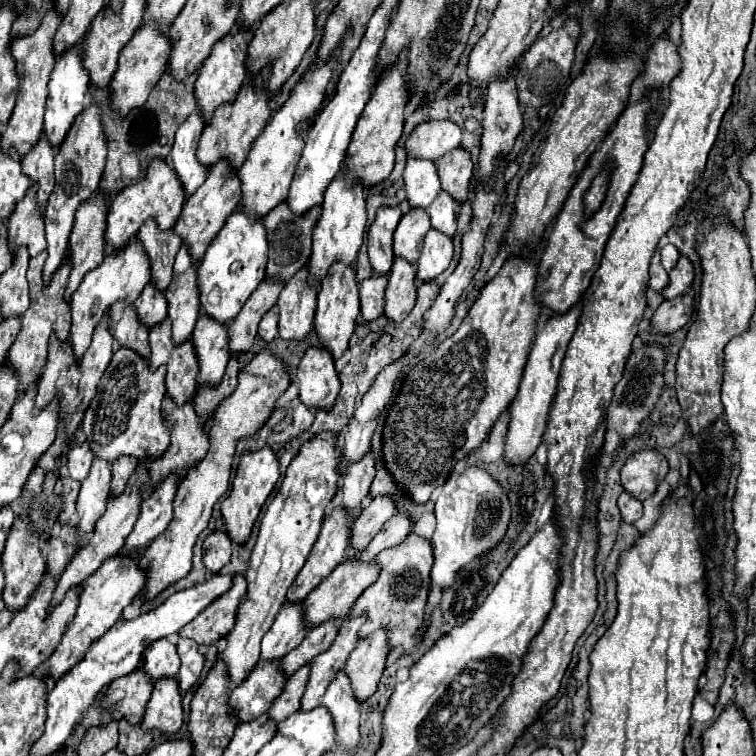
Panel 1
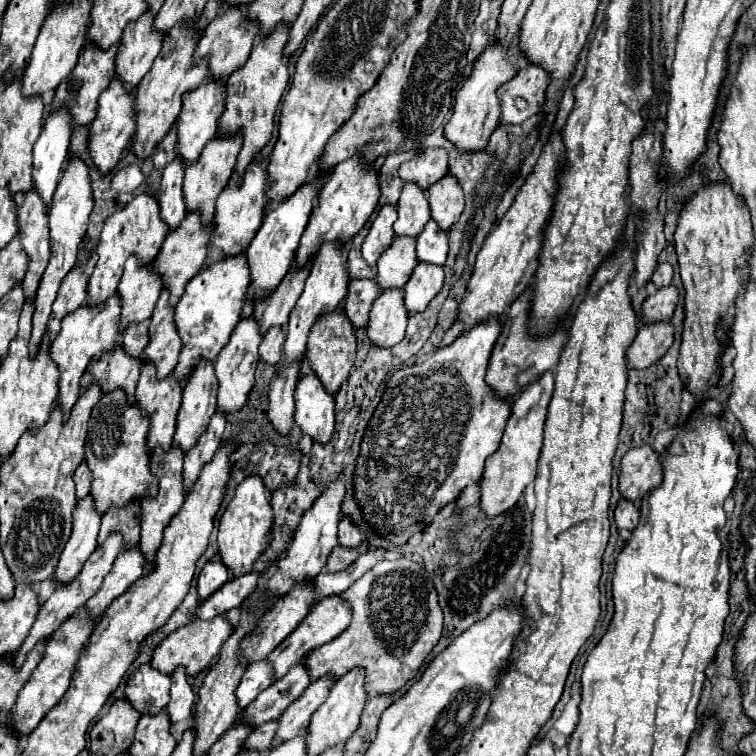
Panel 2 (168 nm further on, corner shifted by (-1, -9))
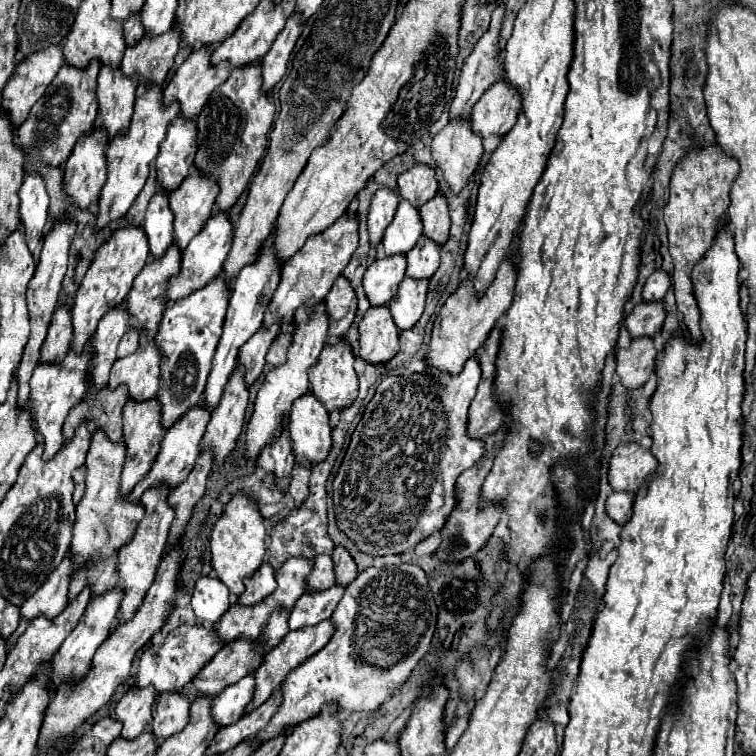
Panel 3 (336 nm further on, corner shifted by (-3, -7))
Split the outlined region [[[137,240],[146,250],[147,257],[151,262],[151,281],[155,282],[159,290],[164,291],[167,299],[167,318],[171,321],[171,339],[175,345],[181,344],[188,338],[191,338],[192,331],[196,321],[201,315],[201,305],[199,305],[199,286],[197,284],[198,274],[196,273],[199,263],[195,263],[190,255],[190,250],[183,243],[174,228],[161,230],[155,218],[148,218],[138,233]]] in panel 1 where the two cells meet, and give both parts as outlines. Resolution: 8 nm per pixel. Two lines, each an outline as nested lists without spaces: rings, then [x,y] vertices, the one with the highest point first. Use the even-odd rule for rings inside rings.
[[[148,218],[135,238],[142,243],[143,250],[150,257],[151,281],[155,282],[159,290],[165,291],[172,281],[176,254],[184,244],[182,238],[173,227],[161,230],[155,218]]]
[[[183,244],[176,254],[173,277],[164,291],[167,299],[167,318],[171,321],[171,339],[175,345],[191,338],[196,321],[201,315],[199,286],[195,263],[187,245]]]

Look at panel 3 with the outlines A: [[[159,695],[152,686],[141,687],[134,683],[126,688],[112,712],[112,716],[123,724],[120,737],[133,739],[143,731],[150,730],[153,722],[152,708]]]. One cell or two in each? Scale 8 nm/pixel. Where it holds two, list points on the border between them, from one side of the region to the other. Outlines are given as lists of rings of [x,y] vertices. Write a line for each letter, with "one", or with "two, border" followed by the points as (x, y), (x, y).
A: one

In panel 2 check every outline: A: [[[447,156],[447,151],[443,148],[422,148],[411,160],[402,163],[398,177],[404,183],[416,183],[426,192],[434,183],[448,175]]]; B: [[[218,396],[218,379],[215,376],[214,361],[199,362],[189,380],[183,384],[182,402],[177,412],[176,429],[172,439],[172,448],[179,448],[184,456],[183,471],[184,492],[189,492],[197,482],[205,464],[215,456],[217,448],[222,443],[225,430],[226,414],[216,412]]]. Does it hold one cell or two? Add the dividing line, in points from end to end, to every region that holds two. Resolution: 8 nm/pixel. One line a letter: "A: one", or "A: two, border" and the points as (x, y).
A: one
B: two, border (215, 411), (211, 415), (206, 429), (185, 454)

